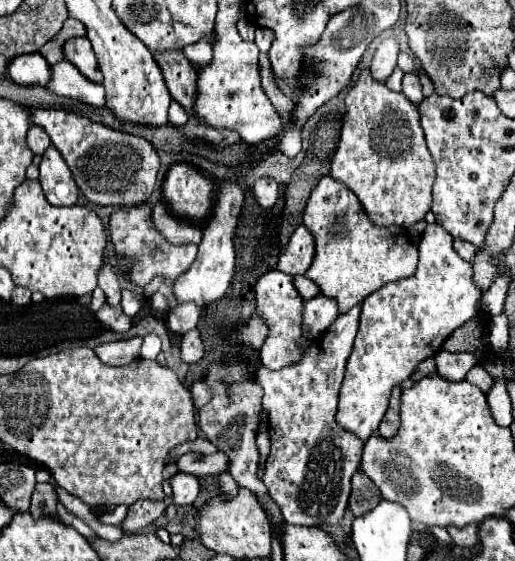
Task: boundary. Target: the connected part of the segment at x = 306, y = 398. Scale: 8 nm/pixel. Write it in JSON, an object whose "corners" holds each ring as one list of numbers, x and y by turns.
{"corners":[[361,304,351,308,349,312,341,314,325,334,319,336,319,342,313,342,305,358,301,358,297,364,287,366,283,370,257,370,257,380,263,386,263,408,269,412,269,436,271,436,271,452,265,462,265,474,263,482,269,490,269,496,273,502,277,502,283,520,289,524,303,524,303,526,335,526,343,520,343,514,347,510,347,500,351,494,351,476,359,468,361,462,361,450,363,442,337,426,335,412,339,402,339,390,343,384,345,364,353,348,353,338,357,334,361,316]]}

